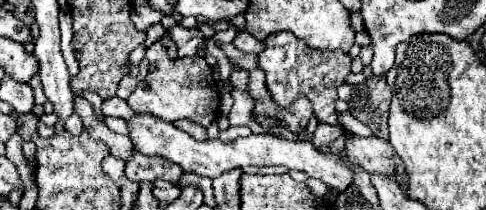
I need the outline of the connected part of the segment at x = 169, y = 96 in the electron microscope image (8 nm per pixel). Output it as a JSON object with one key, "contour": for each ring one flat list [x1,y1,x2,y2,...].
{"contour":[[160,42,152,44,148,48,146,58,150,60,150,64,156,64,156,72,148,74,126,100,134,112,150,112,168,122,174,122,180,118,190,118,190,120,202,124,204,128,208,128,218,118,220,96,218,96,218,88,216,88,216,82,212,76,212,68,208,66,208,62,204,58,186,56,186,58,172,60]]}

